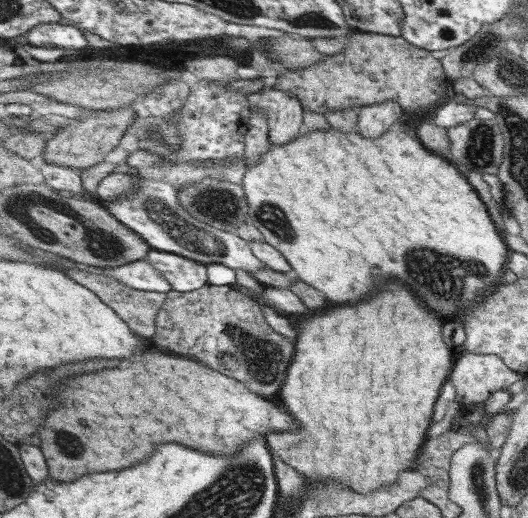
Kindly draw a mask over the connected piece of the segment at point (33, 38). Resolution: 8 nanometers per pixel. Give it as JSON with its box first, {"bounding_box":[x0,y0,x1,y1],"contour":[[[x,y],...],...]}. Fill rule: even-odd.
{"bounding_box":[26,22,88,48],"contour":[[[46,22],[46,24],[38,24],[36,28],[32,28],[26,34],[30,44],[54,44],[60,48],[86,48],[88,40],[84,38],[84,34],[76,28],[76,26],[64,26],[64,24],[56,24],[56,22]]]}

